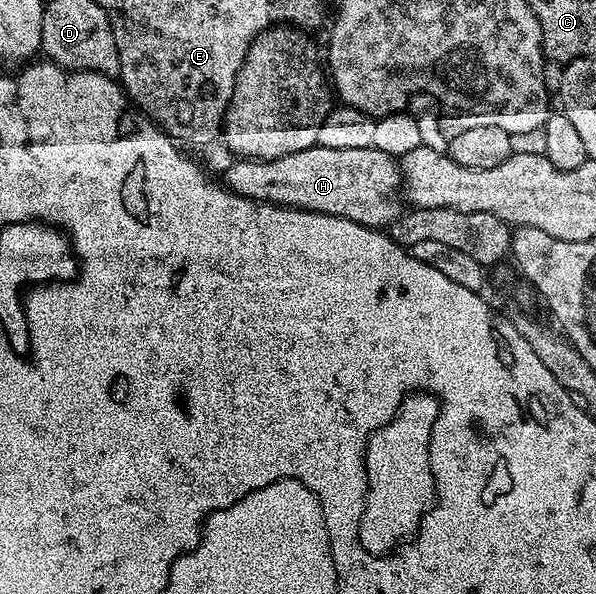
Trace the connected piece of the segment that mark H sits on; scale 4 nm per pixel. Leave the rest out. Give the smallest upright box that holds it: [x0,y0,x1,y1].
[224,144,403,230]

